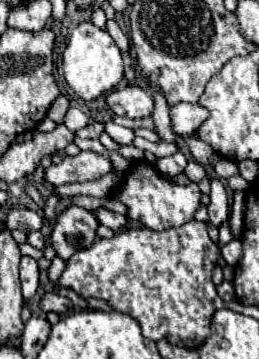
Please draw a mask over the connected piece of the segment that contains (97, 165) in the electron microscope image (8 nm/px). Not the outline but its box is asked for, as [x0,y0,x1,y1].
[45,152,113,186]

